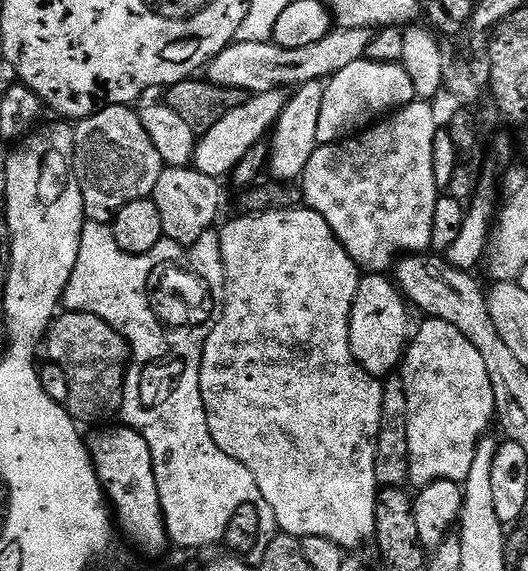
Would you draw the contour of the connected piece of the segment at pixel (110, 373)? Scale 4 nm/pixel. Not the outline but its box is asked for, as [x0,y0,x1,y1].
[43,311,131,425]

